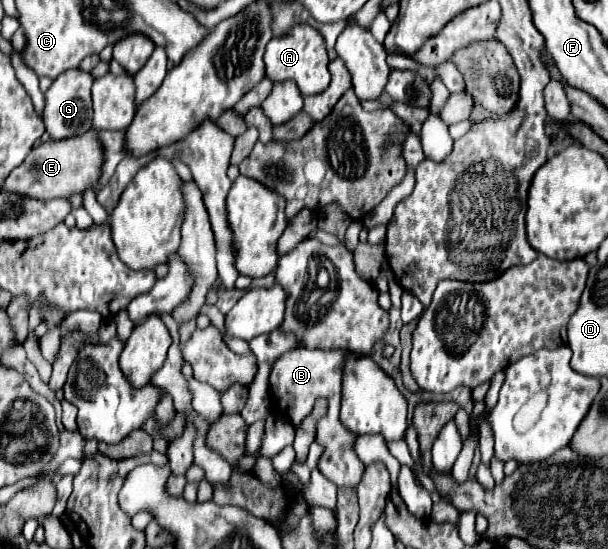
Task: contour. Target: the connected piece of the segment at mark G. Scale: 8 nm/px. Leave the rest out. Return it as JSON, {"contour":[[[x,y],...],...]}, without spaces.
{"contour":[[[66,69],[58,79],[54,79],[52,87],[46,91],[46,109],[44,109],[44,125],[52,139],[66,139],[74,135],[82,135],[92,129],[92,73],[82,69]]]}

